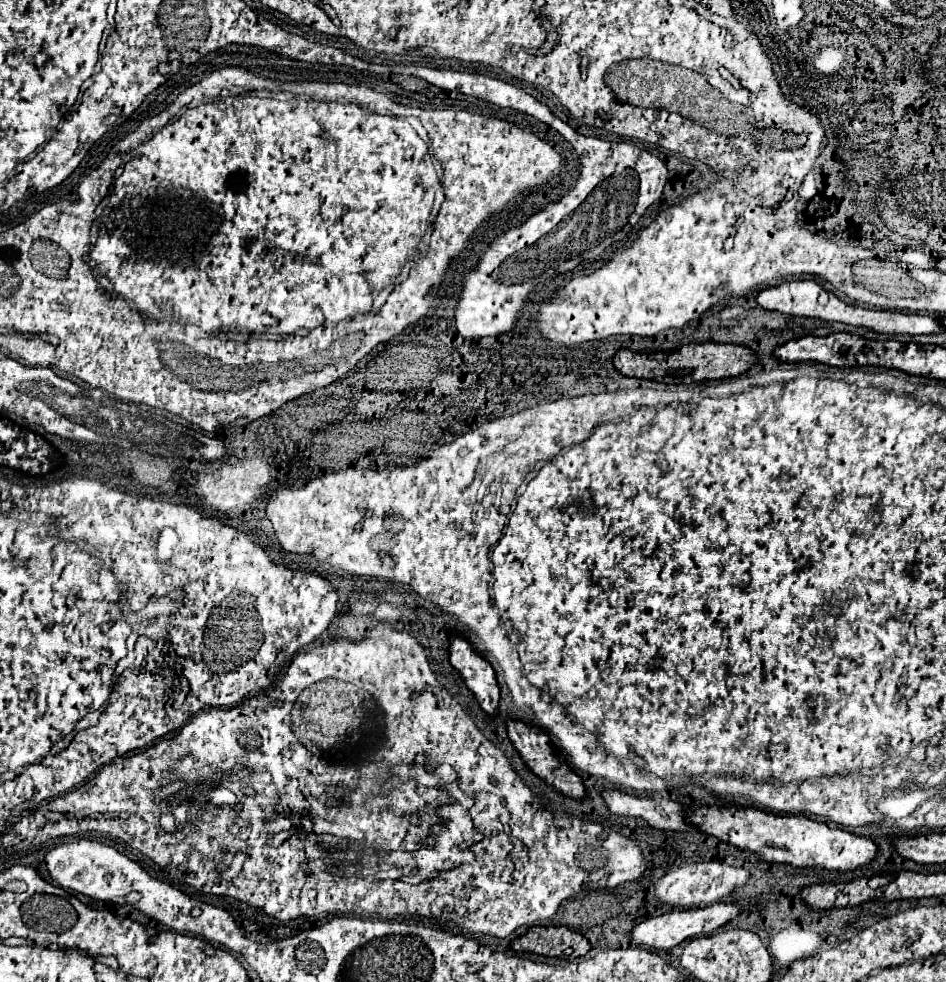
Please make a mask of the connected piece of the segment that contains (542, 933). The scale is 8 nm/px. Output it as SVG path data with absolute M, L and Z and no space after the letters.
M532 926L512 942L512 948L514 952L540 956L564 956L564 950L572 948L576 956L584 956L590 950L590 942L566 926Z

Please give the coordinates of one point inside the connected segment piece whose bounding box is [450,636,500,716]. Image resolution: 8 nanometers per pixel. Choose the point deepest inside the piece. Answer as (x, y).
(475, 671)

